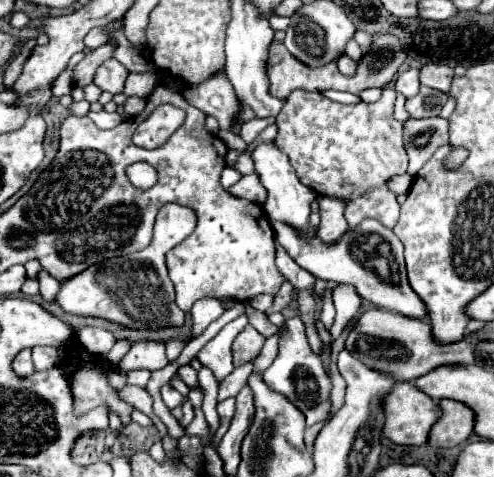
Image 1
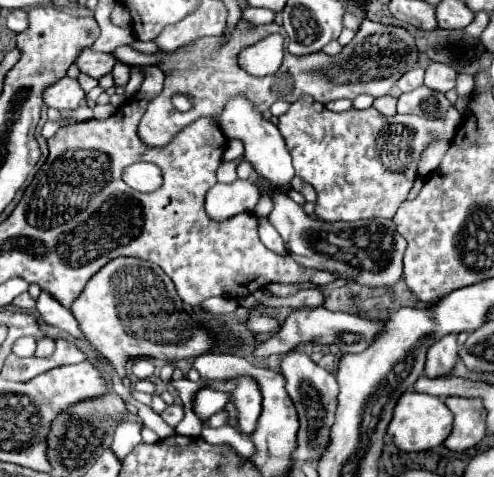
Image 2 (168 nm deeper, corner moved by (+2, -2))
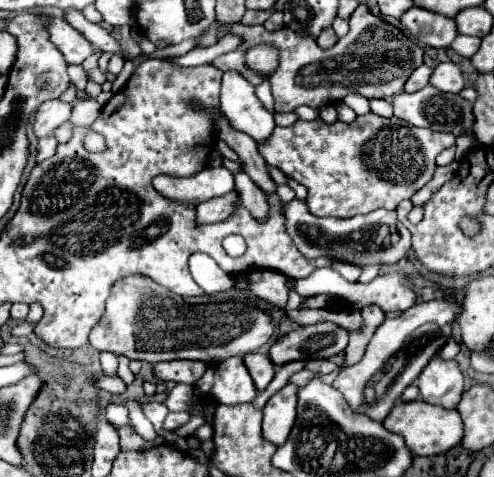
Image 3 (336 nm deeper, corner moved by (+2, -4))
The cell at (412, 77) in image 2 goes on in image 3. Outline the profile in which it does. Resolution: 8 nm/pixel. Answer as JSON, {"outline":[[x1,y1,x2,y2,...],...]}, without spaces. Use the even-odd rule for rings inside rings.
{"outline":[[419,66,411,76,409,76,409,80,405,82,405,92,417,92,417,90,421,90,421,88,425,88,427,84,429,84,429,76,431,76,431,68,429,66]]}

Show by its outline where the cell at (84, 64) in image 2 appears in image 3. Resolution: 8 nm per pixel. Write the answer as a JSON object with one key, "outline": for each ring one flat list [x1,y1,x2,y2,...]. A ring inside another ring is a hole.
{"outline":[[51,18,49,34,53,44,63,52,67,64,81,64,87,56,95,52,93,44,81,32,73,30,73,26,61,18]]}

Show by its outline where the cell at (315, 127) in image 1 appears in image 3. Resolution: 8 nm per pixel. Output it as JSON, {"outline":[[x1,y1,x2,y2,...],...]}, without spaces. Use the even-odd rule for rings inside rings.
{"outline":[[377,114,357,116,351,124,333,122,327,124,321,118,311,122,297,120,287,128,275,128,269,144,263,144,259,150,269,166,277,166,289,178,303,184,313,192,313,214,315,216,335,216,335,218,353,218,359,214,369,214,373,210,385,208,395,210,395,206,411,198,421,186,425,186,435,172,435,156,451,148,455,136,451,132,435,132,431,128,413,128,411,124,401,124,401,120,381,118]]}

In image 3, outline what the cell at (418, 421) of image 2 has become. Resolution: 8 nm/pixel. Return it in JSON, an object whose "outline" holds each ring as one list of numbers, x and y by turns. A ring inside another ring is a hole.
{"outline":[[423,400,395,404,393,412,383,420,383,426,389,428,389,432,393,434,403,436,413,456,431,456,431,454,447,452,449,448,457,446,463,436,463,422,457,410,447,410]]}

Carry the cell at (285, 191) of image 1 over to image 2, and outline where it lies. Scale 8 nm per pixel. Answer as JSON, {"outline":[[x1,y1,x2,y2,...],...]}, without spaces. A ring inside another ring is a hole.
{"outline":[[235,96,229,100,219,116,219,124,223,134,229,140,241,140,245,144,245,160,257,170,257,174,267,180,275,188,283,188,285,192,289,190,289,180,295,176,293,166,291,166,291,156,285,148,285,142,281,138,281,132,271,120,265,120,263,114,253,106,253,102,245,100,245,96]]}

